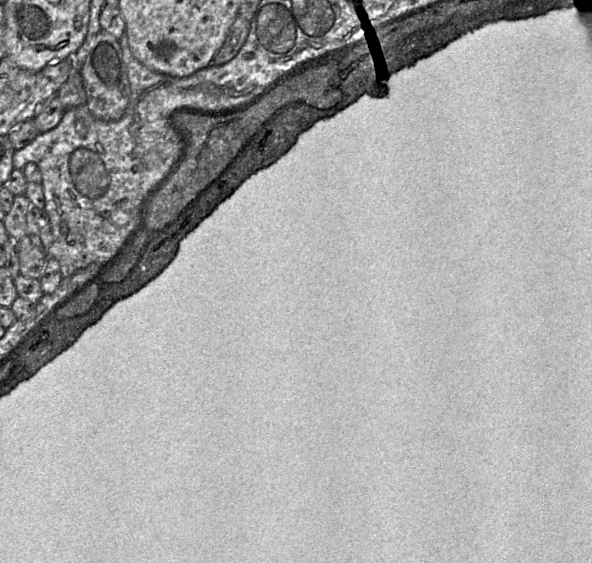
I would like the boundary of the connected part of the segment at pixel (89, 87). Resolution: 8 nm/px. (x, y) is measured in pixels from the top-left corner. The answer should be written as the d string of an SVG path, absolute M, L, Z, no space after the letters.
M101 30L81 67L81 76L87 96L86 105L91 113L102 121L119 120L127 109L131 93L120 41Z

